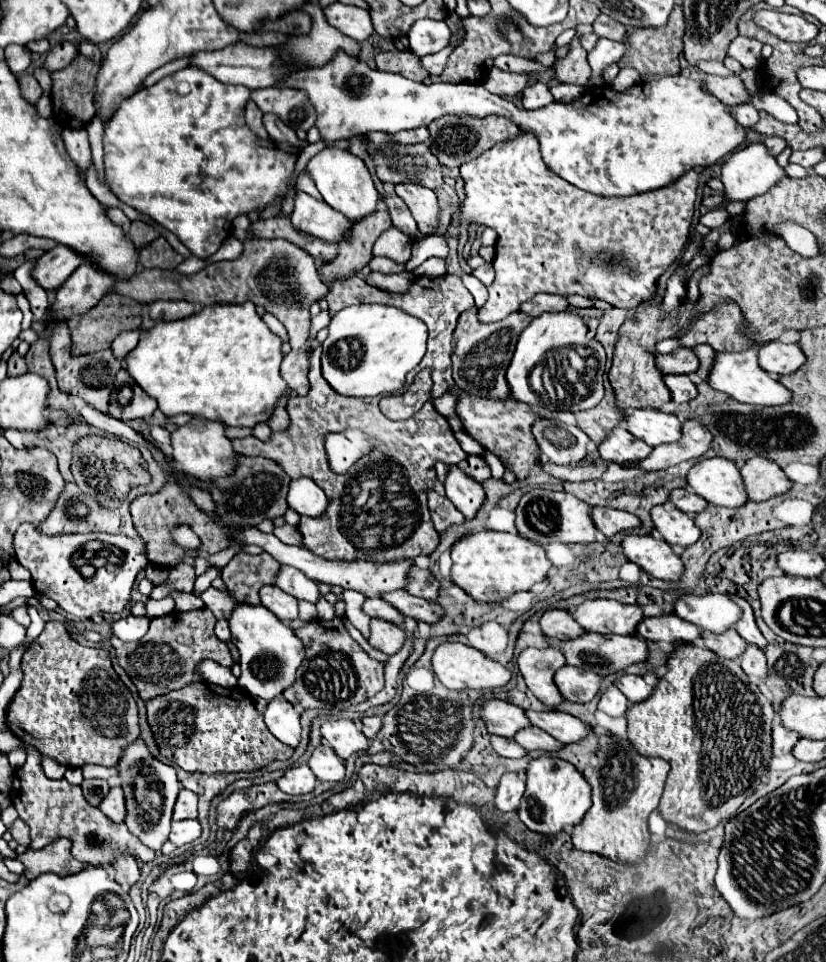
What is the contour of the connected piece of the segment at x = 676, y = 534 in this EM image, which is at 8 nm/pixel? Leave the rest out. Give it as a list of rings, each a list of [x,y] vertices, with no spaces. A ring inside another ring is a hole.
[[[671,501],[653,507],[651,519],[655,529],[669,545],[687,547],[699,539],[699,529],[695,527],[695,523],[687,517],[687,513],[681,513]]]

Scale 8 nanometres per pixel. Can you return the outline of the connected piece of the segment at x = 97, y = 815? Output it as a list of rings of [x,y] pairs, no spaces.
[[[27,745],[27,761],[15,771],[11,789],[11,803],[31,829],[31,849],[41,849],[57,837],[67,837],[73,843],[71,855],[87,865],[109,865],[117,851],[127,851],[129,855],[143,861],[155,859],[155,851],[141,845],[137,837],[125,829],[123,823],[109,821],[97,807],[89,805],[79,785],[71,785],[67,779],[45,777],[41,759],[43,755],[33,745]]]

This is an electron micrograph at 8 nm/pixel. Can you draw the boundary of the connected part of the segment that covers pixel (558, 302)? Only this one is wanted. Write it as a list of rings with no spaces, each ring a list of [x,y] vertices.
[[[541,293],[541,295],[535,295],[533,299],[525,301],[519,309],[521,309],[523,313],[527,313],[529,317],[537,317],[537,315],[541,315],[541,313],[545,313],[545,311],[565,311],[567,307],[569,307],[569,303],[567,303],[565,297]]]

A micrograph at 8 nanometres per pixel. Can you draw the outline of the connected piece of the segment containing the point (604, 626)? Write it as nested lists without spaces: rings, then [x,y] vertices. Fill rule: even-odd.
[[[591,599],[583,601],[573,619],[585,629],[593,633],[619,633],[631,635],[635,633],[637,621],[641,621],[643,611],[639,605],[623,605],[613,599]]]

